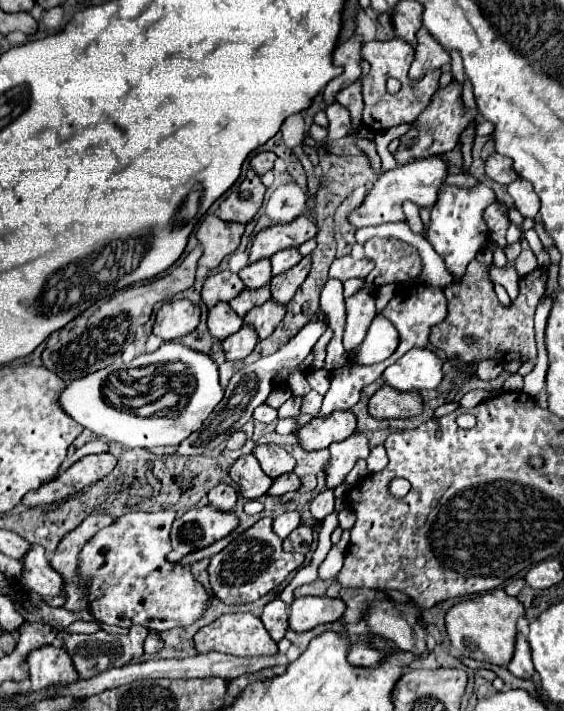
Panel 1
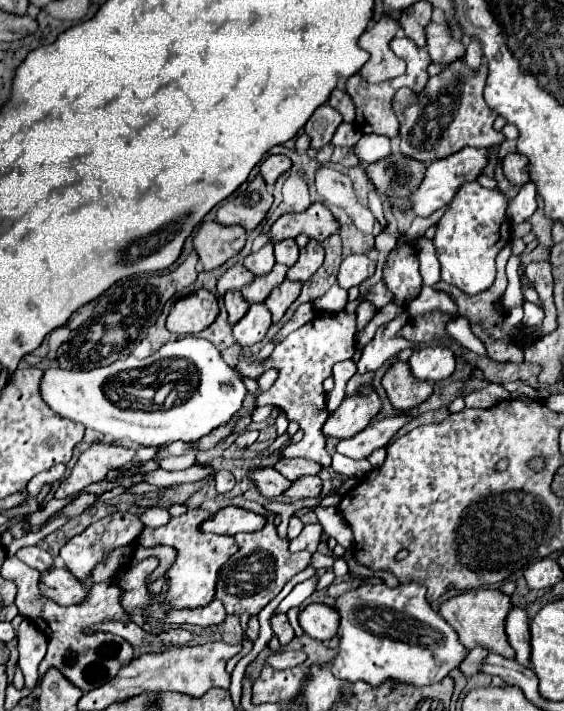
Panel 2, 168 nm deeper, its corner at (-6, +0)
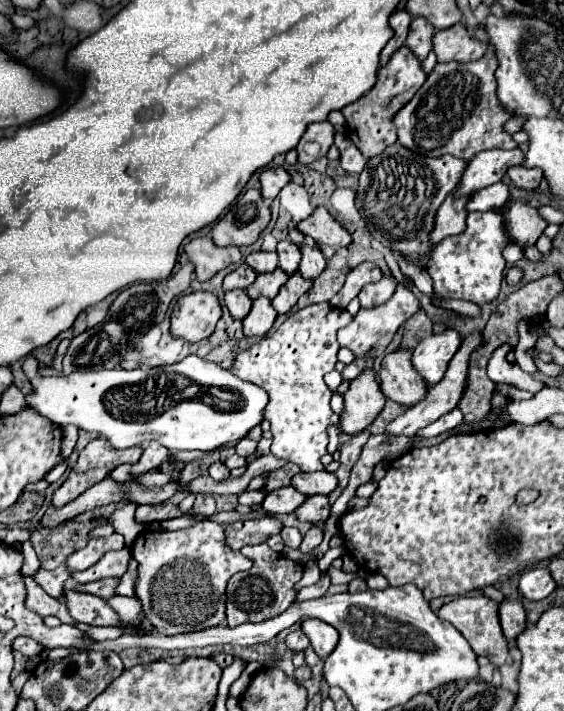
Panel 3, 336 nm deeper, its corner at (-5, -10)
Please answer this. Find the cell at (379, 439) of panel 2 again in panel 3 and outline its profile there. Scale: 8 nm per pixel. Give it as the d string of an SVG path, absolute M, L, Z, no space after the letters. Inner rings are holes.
M474 332L472 336L468 336L468 338L462 342L460 350L454 354L454 358L452 358L452 362L450 362L450 366L448 366L446 376L444 376L438 384L428 386L428 394L426 394L426 398L424 398L422 402L418 402L416 406L408 408L408 410L406 410L402 416L398 416L396 420L388 422L388 426L386 426L386 438L388 438L388 440L390 440L390 438L396 438L396 436L412 438L420 428L432 424L432 422L438 420L442 414L446 414L446 412L450 412L450 410L456 408L456 404L458 404L458 400L460 400L460 396L462 396L462 390L464 390L464 382L466 382L466 374L468 374L468 360L470 360L470 354L472 354L472 350L478 348L480 344L482 344L482 334L476 334L476 332Z

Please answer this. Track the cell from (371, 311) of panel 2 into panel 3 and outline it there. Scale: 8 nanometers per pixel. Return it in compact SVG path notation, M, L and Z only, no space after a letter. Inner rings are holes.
M406 278L406 282L408 284L398 284L398 292L386 302L386 304L382 304L382 306L378 306L378 308L362 308L356 316L354 316L354 320L352 320L352 324L348 324L348 326L344 326L340 332L338 332L338 342L340 342L340 346L344 346L344 348L350 348L354 354L356 354L356 358L366 358L366 356L380 356L384 350L386 350L386 346L392 342L392 338L394 338L394 334L396 334L396 330L420 308L420 302L418 302L418 298L412 294L412 290L410 290L410 284L412 284L412 280L410 278Z

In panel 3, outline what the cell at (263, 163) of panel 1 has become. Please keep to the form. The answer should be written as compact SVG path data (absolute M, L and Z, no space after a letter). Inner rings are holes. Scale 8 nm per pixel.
M266 168L260 174L260 184L262 184L262 196L266 200L274 200L282 186L290 182L290 174L284 168Z

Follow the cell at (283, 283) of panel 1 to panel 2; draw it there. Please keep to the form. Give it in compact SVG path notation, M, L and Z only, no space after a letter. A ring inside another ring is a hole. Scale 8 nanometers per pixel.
M309 240L309 244L305 248L301 248L301 256L299 256L297 264L293 264L289 268L287 278L299 280L299 282L309 280L317 272L317 268L323 264L323 258L325 258L323 246L317 240Z

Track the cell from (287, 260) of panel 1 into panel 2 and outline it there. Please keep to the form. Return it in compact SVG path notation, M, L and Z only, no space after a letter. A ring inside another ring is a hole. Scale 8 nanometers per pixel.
M287 238L287 240L279 240L275 242L275 258L279 264L285 264L285 266L293 266L299 258L299 248L295 244L293 238Z

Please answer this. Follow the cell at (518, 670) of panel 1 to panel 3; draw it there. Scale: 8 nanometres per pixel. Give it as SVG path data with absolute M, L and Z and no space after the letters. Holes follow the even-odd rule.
M504 600L500 604L500 624L502 624L502 632L506 636L508 642L514 642L516 636L522 632L522 628L526 628L526 616L524 616L524 608L520 600Z

